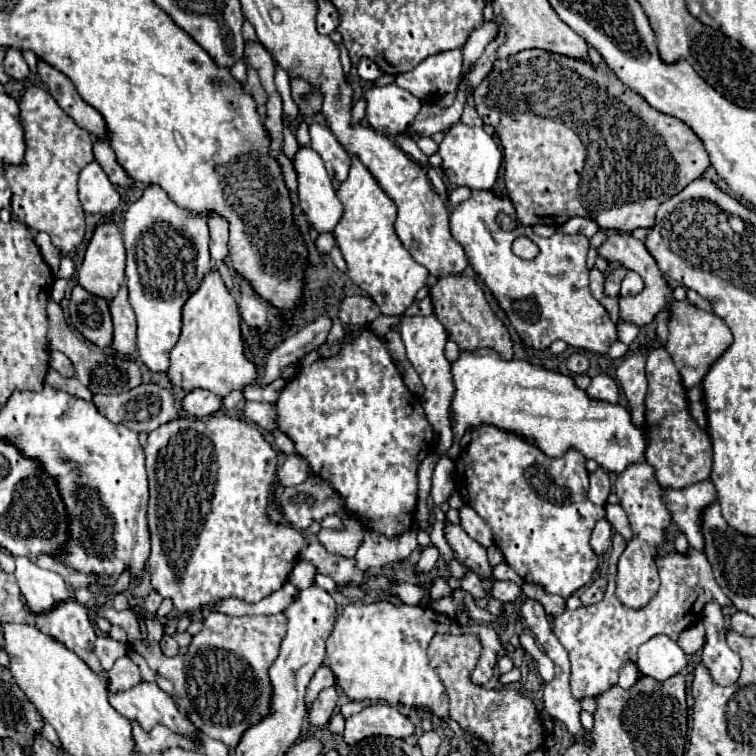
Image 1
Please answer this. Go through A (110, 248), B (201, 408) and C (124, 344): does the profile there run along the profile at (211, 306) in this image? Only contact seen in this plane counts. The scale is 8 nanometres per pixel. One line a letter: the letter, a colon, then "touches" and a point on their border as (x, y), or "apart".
A: apart
B: touches (204, 389)
C: apart

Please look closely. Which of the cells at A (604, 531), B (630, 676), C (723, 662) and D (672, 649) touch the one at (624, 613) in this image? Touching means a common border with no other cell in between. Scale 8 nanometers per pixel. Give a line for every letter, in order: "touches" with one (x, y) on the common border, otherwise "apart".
A: touches (611, 540)
B: touches (621, 666)
C: touches (706, 604)
D: touches (649, 639)

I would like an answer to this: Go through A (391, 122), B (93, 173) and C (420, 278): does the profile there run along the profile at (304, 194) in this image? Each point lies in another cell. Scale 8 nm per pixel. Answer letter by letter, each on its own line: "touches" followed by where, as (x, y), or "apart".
A: apart
B: apart
C: touches (342, 208)

